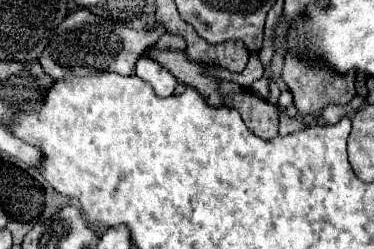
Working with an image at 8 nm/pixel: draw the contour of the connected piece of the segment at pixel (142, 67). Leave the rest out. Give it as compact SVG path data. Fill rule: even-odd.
M145 55L136 63L136 75L144 79L158 97L170 97L178 85L178 79L168 69Z

